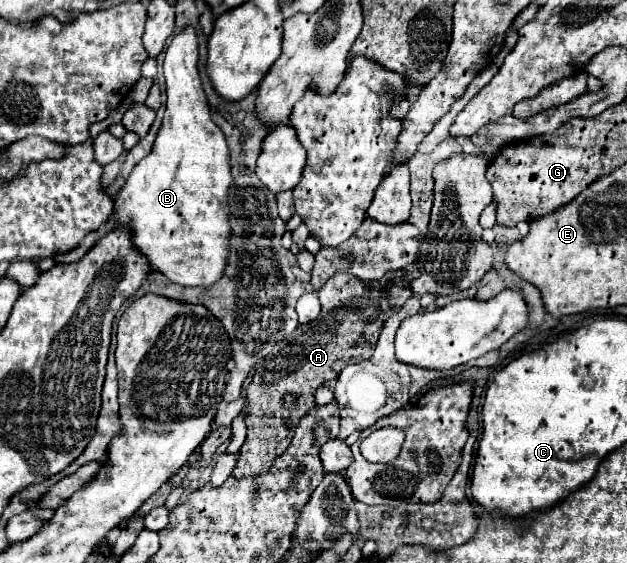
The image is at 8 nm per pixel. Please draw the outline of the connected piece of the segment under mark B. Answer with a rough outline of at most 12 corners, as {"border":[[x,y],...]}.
{"border":[[193,25],[165,53],[167,109],[115,195],[153,269],[209,287],[229,259],[225,135]]}

